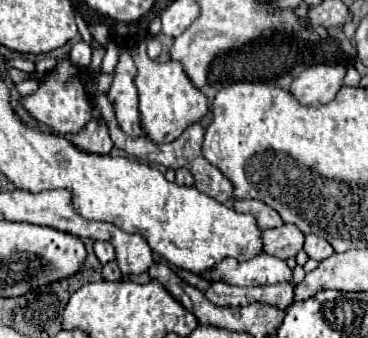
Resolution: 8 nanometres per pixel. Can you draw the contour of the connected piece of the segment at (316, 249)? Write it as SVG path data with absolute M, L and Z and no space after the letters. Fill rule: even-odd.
M306 235L304 251L310 259L316 259L316 261L324 261L326 257L330 257L334 253L330 243L326 243L326 239L322 239L318 235Z

